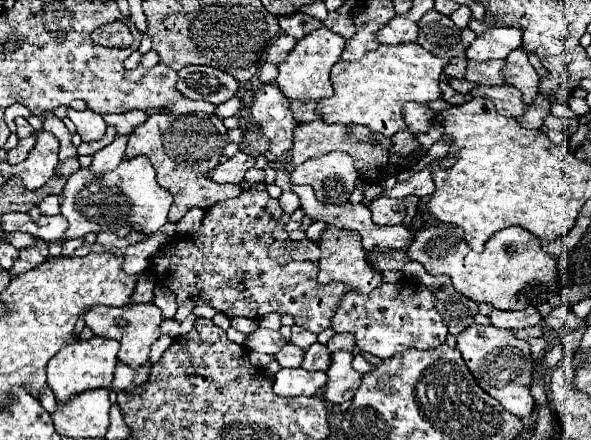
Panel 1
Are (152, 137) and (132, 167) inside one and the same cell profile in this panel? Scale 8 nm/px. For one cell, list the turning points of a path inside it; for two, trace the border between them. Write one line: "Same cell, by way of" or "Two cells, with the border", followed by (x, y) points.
Two cells, with the border (125, 158), (138, 155), (145, 155), (149, 158), (153, 168), (156, 170), (156, 179), (159, 186), (172, 194), (171, 209), (168, 213), (169, 223)

